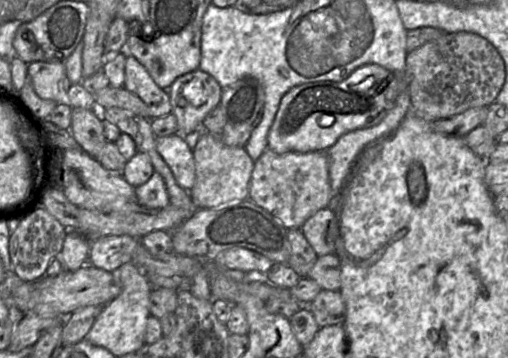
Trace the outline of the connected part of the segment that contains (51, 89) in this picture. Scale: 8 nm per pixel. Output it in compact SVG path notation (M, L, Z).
M35 61L28 64L28 76L36 94L42 99L49 99L61 103L59 81L65 74L63 61Z

